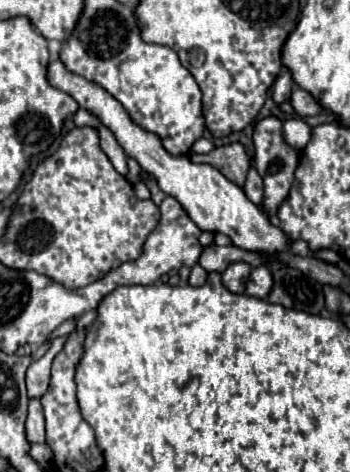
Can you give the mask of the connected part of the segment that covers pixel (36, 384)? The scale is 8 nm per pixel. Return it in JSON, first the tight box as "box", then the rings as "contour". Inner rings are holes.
{"box":[27,336,65,398],"contour":[[[65,336],[63,338],[55,338],[49,346],[49,350],[35,362],[31,362],[31,366],[27,368],[27,394],[33,398],[41,398],[41,394],[45,394],[47,386],[49,386],[49,374],[51,374],[51,362],[55,358],[55,354],[61,350],[61,346],[65,344]]]}

